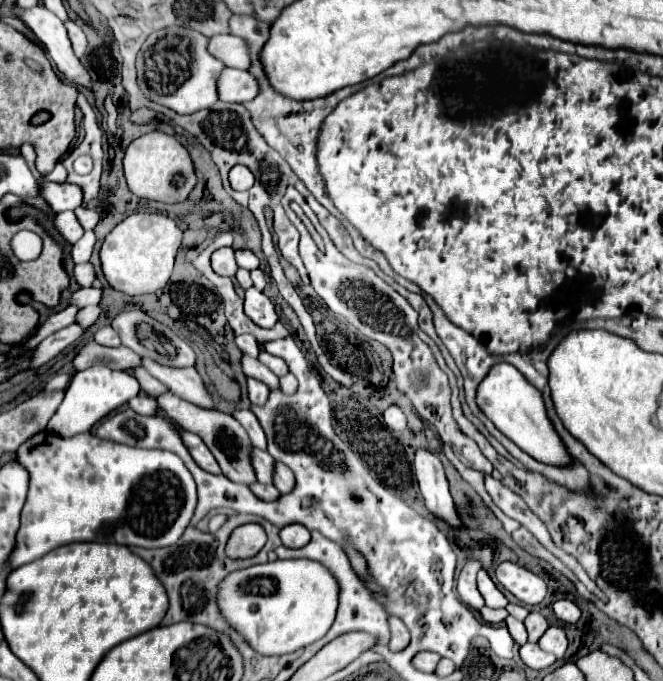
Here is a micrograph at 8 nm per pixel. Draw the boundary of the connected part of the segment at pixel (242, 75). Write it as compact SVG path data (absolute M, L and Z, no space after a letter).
M224 69L216 81L218 99L228 103L244 103L256 97L258 85L248 71L240 69Z

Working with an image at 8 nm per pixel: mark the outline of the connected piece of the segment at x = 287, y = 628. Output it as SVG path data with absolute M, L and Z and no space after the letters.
M310 559L272 561L228 573L216 595L226 623L260 655L286 655L322 639L338 607L338 583L324 565Z

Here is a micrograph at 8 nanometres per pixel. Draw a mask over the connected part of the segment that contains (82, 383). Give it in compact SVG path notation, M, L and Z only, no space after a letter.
M96 365L90 369L78 371L66 389L66 397L64 397L62 405L52 415L52 419L48 423L48 431L58 437L64 437L64 439L80 435L80 433L90 433L92 427L100 419L104 419L108 413L112 413L114 409L128 403L132 397L138 395L138 391L140 391L138 381L128 371L114 371L104 365Z

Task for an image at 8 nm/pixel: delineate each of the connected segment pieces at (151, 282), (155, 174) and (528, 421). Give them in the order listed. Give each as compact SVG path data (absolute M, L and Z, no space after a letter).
M134 213L118 223L104 239L100 261L106 281L112 289L126 295L144 295L162 289L172 273L174 257L182 241L182 231L174 219L160 213Z
M152 131L134 139L126 149L122 165L128 189L140 199L150 199L160 203L180 203L188 197L188 193L196 185L194 165L188 151L172 135L160 131Z
M496 363L480 381L476 391L476 403L482 413L496 425L496 429L500 429L508 439L512 439L522 451L526 451L534 459L548 465L570 463L570 453L566 451L564 443L560 443L560 437L556 435L546 415L540 391L536 391L536 387L532 387L516 367L508 363Z

